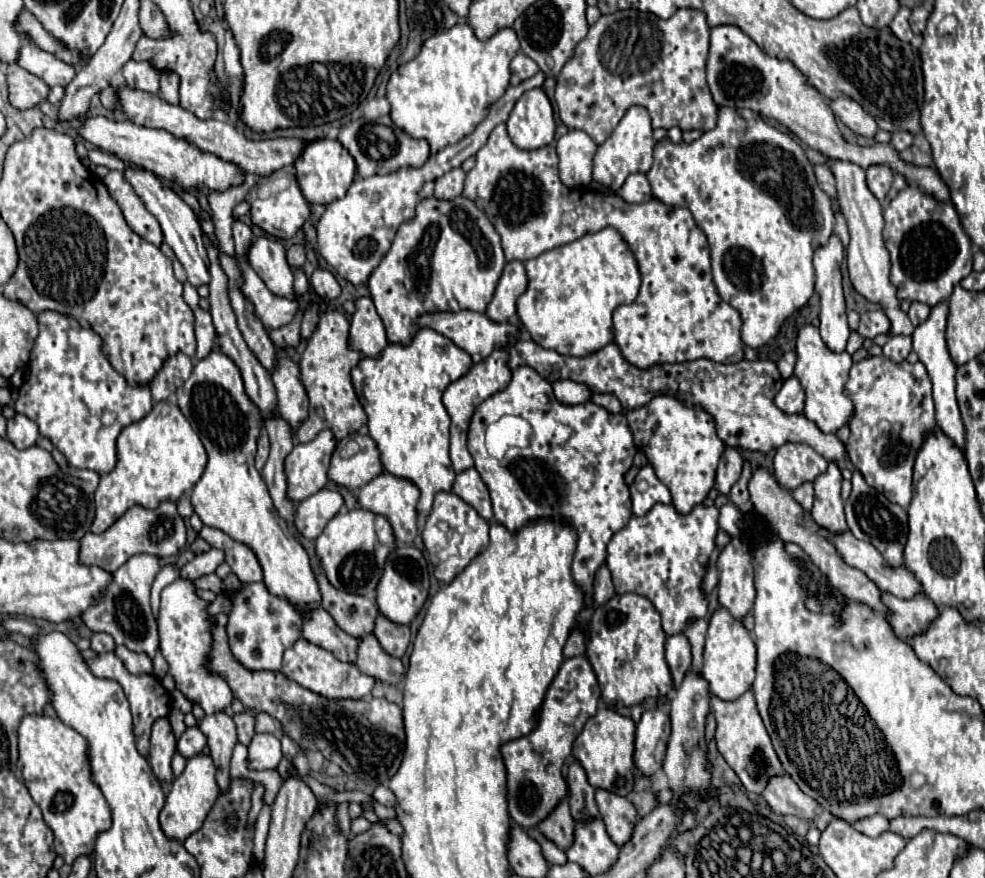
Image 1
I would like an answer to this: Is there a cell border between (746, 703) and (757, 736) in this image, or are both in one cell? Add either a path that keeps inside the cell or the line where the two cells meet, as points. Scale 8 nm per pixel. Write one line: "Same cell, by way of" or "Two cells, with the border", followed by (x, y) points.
Same cell, by way of (748, 721)

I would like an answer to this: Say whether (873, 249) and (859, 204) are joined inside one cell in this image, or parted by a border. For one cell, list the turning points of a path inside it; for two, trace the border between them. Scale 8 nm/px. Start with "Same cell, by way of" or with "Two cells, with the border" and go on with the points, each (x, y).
Same cell, by way of (874, 227)

